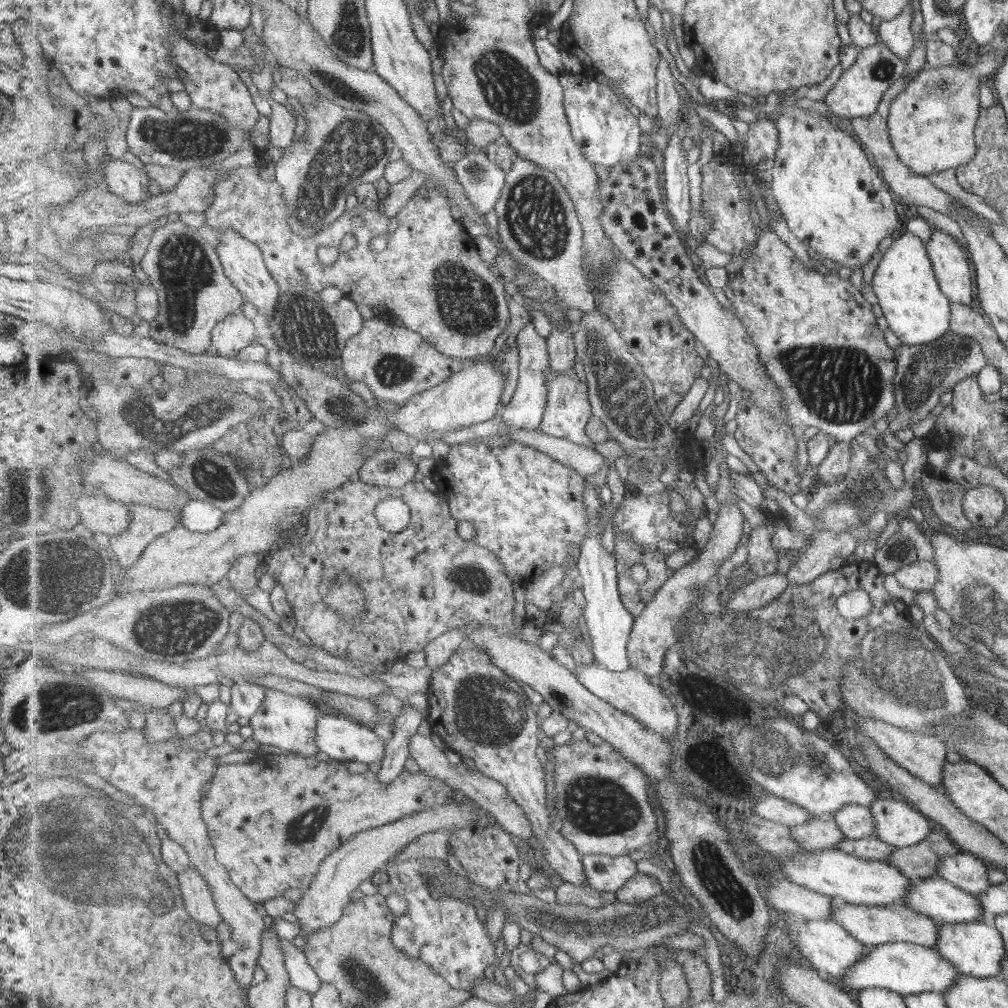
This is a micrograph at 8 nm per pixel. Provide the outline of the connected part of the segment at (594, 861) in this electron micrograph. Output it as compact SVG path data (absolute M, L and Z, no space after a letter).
M584 855L582 862L585 864L588 887L599 892L616 892L639 872L637 862L631 860L629 855Z

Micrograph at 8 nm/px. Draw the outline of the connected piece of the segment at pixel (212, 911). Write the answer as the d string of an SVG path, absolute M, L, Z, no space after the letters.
M194 866L189 871L181 872L181 890L185 902L189 904L187 908L197 922L215 927L223 921L209 882Z

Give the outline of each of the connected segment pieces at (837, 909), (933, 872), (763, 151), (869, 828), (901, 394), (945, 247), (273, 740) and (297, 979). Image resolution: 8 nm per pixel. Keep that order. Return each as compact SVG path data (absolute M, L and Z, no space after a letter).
M835 902L830 913L830 921L837 922L845 928L851 936L855 936L859 942L867 944L867 947L885 943L907 941L923 947L933 947L937 943L937 929L928 917L916 914L913 910L903 906L899 902L885 905L864 905Z
M933 831L917 844L895 847L883 861L914 880L937 876L937 861L959 852L960 849L945 832Z
M759 117L749 124L744 145L743 162L752 168L761 160L775 160L779 149L779 128L768 118Z
M851 803L833 814L833 817L847 839L861 840L875 834L875 820L868 806Z
M947 332L945 335L925 344L911 346L901 344L899 347L895 347L893 352L896 352L897 356L897 374L893 379L893 384L895 384L893 390L896 392L897 401L895 410L901 413L895 416L895 420L889 421L888 429L894 438L896 438L895 432L903 429L905 425L910 428L910 423L921 421L927 417L930 410L939 403L941 394L953 390L959 380L967 378L969 375L975 375L982 366L986 365L983 351L979 348L977 340L970 337L959 337L951 332Z
M932 229L925 243L940 292L954 303L969 305L971 298L971 270L951 235Z
M266 690L267 697L263 700L263 705L249 718L248 725L252 729L251 738L259 744L271 744L284 752L296 754L302 758L317 758L321 749L315 738L317 738L317 722L321 714L316 704L307 698L289 696L279 690Z
M281 939L281 949L285 951L285 966L291 978L291 985L307 990L312 995L321 990L322 980L311 964L307 962L307 954L293 945L291 940Z

